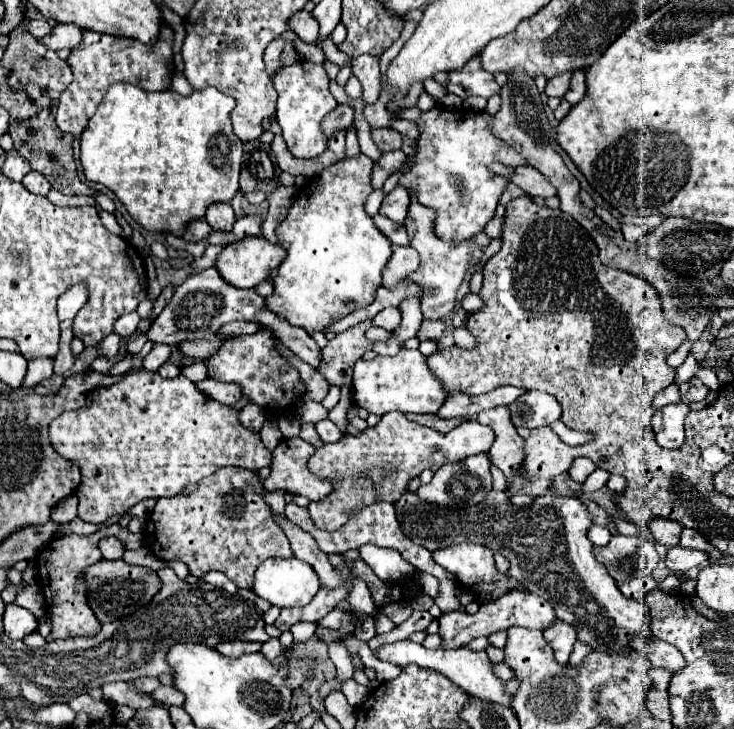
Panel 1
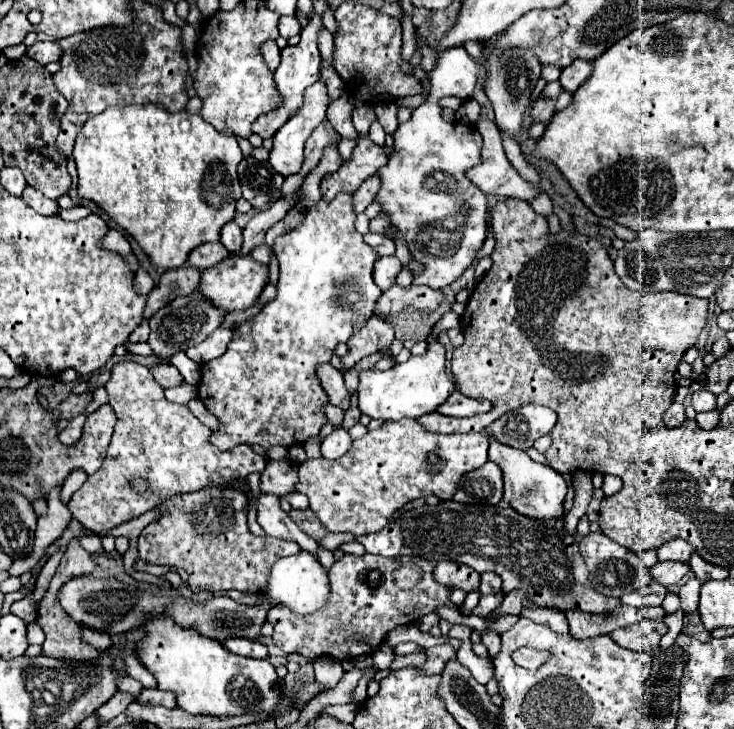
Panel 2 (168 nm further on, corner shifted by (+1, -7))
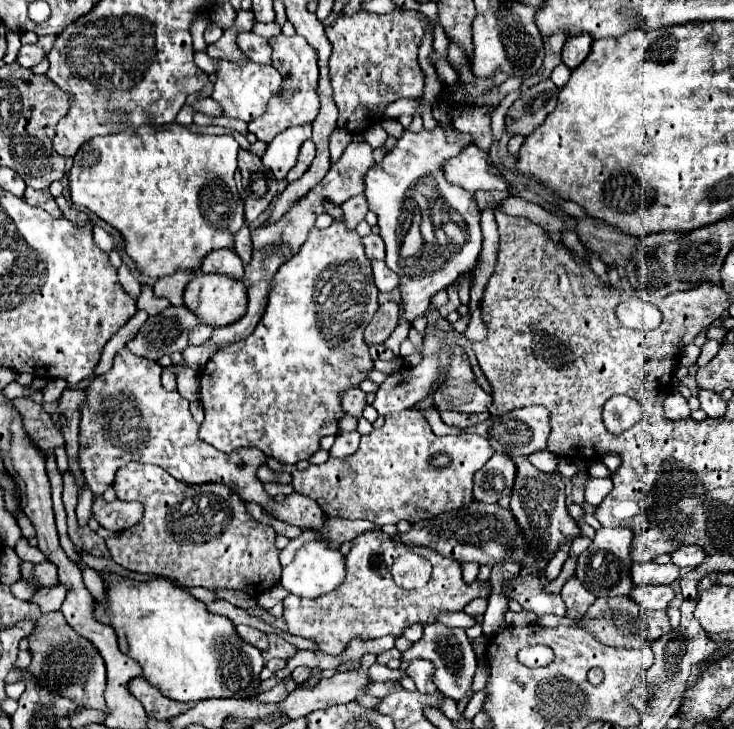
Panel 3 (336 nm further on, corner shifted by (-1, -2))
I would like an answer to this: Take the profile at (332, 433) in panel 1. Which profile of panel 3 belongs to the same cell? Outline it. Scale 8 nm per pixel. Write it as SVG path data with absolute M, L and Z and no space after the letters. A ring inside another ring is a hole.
M350 431L350 433L338 433L336 435L336 443L330 449L330 457L348 457L358 449L358 441L360 441L360 433L358 431Z

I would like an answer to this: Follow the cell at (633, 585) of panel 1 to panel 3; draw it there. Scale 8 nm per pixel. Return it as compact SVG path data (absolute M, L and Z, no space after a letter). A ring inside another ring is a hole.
M646 585L634 587L630 597L646 609L666 609L674 599L674 589L670 585Z

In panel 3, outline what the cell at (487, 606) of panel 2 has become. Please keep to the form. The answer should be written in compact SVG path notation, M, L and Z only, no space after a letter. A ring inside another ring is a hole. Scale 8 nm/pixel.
M440 611L436 621L444 623L446 627L462 627L462 629L466 629L466 627L476 623L474 617L470 617L464 611Z

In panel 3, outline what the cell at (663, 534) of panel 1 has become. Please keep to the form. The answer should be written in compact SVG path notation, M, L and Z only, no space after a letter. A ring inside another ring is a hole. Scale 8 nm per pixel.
M680 545L670 553L670 557L678 567L698 567L704 561L704 553L698 545Z

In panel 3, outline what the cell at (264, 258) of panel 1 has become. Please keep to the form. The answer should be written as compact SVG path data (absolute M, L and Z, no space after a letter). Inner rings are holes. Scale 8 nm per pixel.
M202 273L194 277L184 291L184 305L188 305L188 309L192 309L192 313L196 313L202 323L212 327L222 327L238 321L246 313L246 299L248 293L244 281L222 273Z

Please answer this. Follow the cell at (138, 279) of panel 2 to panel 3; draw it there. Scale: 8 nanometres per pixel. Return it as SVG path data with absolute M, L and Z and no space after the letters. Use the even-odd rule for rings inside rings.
M142 285L140 297L138 297L138 307L148 311L148 315L158 315L160 311L164 311L170 305L168 299L158 299L152 295L152 285Z

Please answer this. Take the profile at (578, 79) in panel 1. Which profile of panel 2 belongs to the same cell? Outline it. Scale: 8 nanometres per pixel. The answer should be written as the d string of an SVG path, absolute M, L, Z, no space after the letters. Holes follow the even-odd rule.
M578 58L578 62L572 62L570 66L566 66L566 70L562 70L560 84L564 90L574 92L590 74L592 74L592 64L582 62L582 58Z

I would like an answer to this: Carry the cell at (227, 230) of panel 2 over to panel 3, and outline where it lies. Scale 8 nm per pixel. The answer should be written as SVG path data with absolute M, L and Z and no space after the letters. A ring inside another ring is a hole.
M244 225L238 233L232 235L234 237L234 251L238 253L238 257L248 263L250 255L252 255L252 241L250 241L250 229Z

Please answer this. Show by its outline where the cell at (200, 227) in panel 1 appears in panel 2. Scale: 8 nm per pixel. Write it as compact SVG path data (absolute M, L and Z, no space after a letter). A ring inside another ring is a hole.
M208 242L208 244L194 248L190 252L188 260L192 266L196 266L200 270L208 270L210 266L216 266L218 262L222 262L228 256L230 256L230 252L220 242Z

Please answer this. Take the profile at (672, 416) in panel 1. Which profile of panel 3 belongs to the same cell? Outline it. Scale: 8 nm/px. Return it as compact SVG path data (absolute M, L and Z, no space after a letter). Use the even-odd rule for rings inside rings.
M676 391L672 395L666 397L664 401L664 413L668 419L684 419L690 415L690 409L688 409L688 403L686 399Z

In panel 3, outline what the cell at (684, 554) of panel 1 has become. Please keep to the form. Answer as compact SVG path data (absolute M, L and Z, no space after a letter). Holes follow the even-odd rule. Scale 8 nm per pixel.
M634 563L632 567L636 585L670 585L680 577L680 567L674 563L658 565L658 563Z

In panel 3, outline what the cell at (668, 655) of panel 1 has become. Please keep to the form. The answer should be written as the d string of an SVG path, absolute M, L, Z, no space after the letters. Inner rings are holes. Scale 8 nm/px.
M598 597L596 603L588 609L586 619L584 623L580 623L580 627L592 633L600 643L612 647L626 647L626 649L640 645L640 637L652 643L660 635L672 631L666 611L648 611L636 605L636 601L632 601L630 597Z

